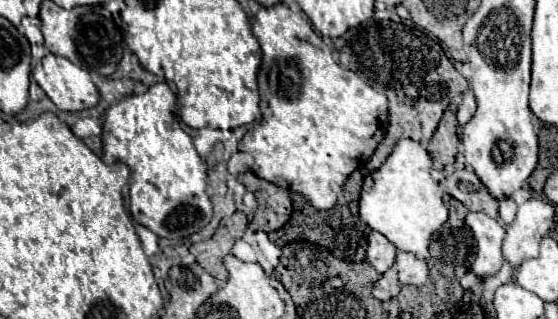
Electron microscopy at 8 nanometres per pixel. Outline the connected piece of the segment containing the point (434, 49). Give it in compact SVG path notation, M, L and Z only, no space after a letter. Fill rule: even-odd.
M391 20L371 22L357 30L357 34L339 50L339 64L365 80L389 100L389 128L385 140L365 164L367 172L375 172L387 158L397 140L411 138L427 144L441 120L443 106L451 102L449 90L467 90L467 80L453 68L445 56L439 40L415 26L397 24Z

